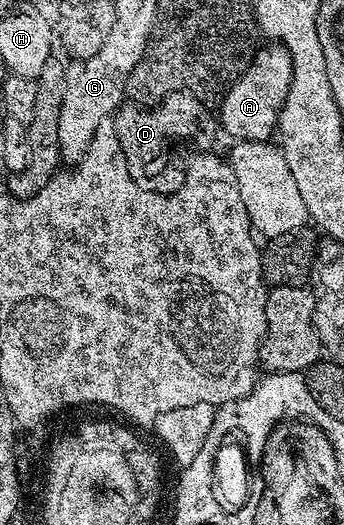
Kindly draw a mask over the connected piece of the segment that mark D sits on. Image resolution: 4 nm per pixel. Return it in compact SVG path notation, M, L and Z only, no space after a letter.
M182 91L170 93L164 101L152 107L142 107L136 103L122 104L111 120L119 135L119 147L123 147L123 159L127 159L127 171L137 186L145 191L168 194L176 191L183 183L183 173L169 167L169 148L173 141L190 141L198 145L198 150L214 148L219 134L219 121L214 110L193 93Z

